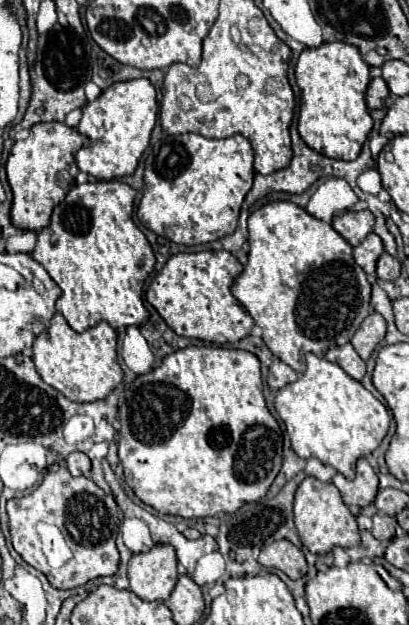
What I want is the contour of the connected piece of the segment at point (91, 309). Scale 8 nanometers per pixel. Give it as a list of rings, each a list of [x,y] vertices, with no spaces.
[[[120,180],[78,184],[66,194],[64,202],[60,202],[54,208],[50,224],[38,232],[38,244],[32,256],[46,268],[50,278],[62,288],[62,298],[58,298],[56,310],[66,318],[66,322],[76,332],[84,332],[100,322],[108,322],[112,328],[140,326],[150,316],[142,302],[142,288],[144,280],[154,270],[156,256],[146,236],[136,228],[132,220],[134,194],[136,194],[134,188]]]

